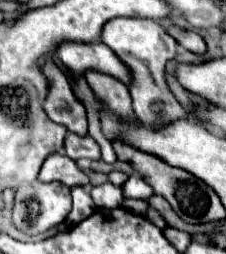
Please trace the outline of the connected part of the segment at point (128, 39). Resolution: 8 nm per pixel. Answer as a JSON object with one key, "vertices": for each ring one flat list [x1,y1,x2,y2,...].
{"vertices":[[114,18,106,22,100,38,106,46,110,46,118,58,122,58,130,70,134,70,134,86,130,86,132,92,132,106,136,118,144,126,162,126,176,122,180,118,188,118,186,110,180,106,180,102,174,98,174,94,166,86,164,78,164,66,168,60,176,56,176,40,160,26,160,22,150,18]]}

